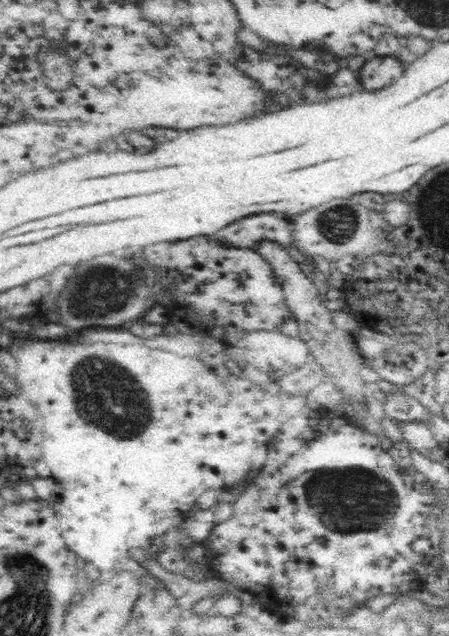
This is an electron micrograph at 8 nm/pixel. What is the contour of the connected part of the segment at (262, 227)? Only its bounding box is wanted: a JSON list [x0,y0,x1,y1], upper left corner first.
[209,212,294,251]

